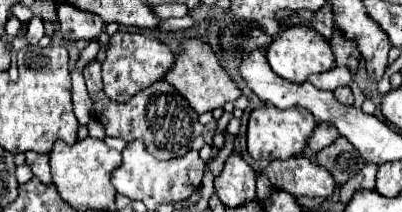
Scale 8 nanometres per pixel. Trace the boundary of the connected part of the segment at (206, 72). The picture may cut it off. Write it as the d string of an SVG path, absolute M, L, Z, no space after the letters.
M190 39L182 43L180 55L176 57L174 67L166 73L164 77L170 85L174 85L182 97L190 103L190 107L196 113L206 113L206 111L214 111L218 107L224 107L228 101L236 101L238 97L242 97L240 87L230 79L230 75L220 67L214 51L210 45L202 43L200 39Z

